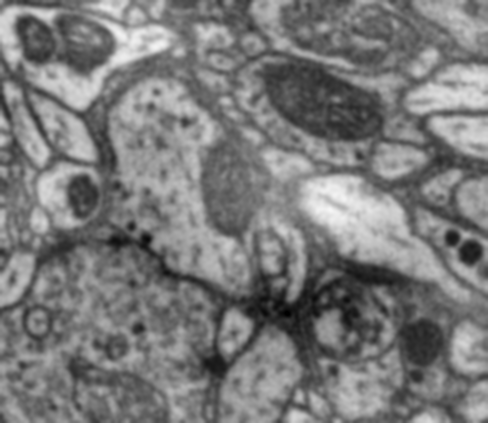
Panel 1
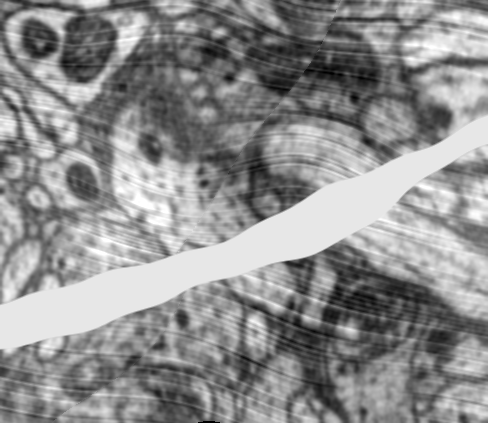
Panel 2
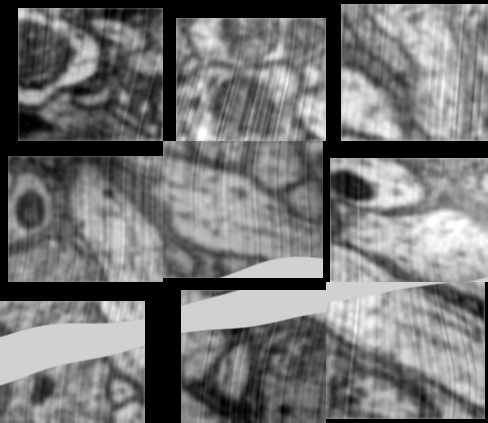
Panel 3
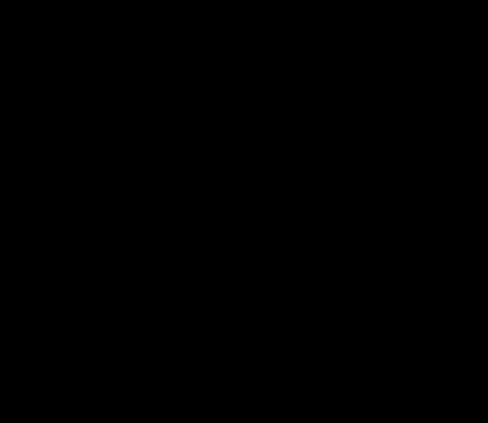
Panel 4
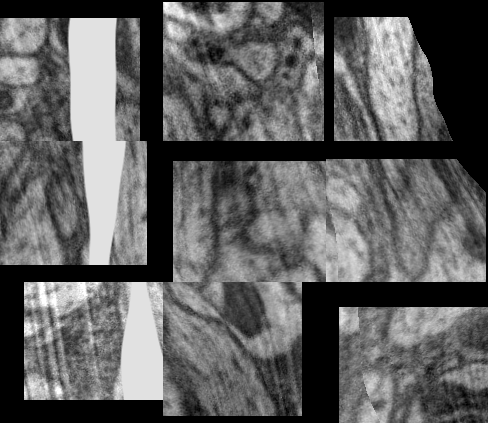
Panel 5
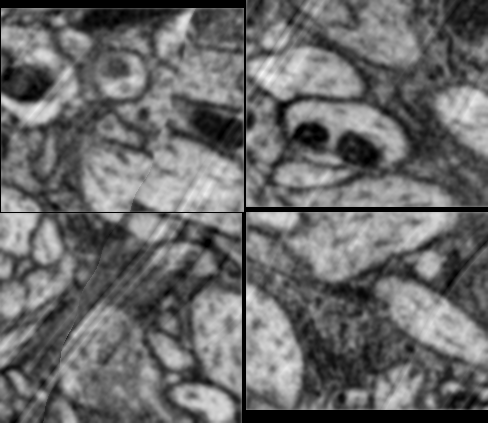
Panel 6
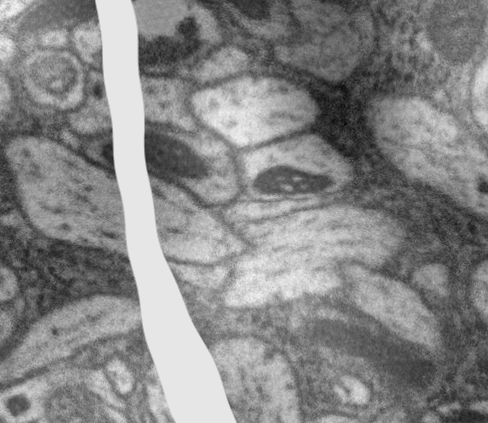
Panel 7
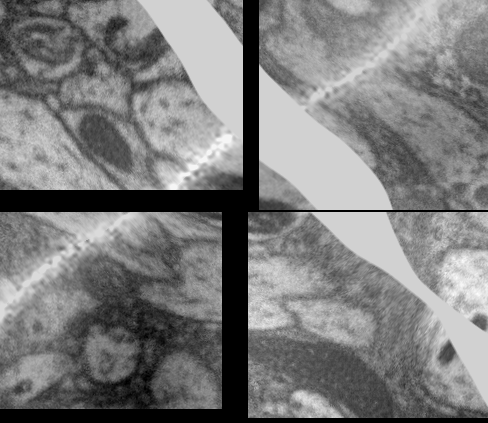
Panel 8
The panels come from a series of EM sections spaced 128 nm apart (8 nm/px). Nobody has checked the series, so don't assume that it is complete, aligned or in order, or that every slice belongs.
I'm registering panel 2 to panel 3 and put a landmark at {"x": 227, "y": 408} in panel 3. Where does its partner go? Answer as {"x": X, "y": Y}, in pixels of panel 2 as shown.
{"x": 302, "y": 384}

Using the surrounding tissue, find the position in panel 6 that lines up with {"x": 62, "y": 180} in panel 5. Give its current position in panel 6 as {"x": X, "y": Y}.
{"x": 201, "y": 247}

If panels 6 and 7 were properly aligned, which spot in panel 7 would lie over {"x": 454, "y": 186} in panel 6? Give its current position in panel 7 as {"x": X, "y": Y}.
{"x": 432, "y": 200}

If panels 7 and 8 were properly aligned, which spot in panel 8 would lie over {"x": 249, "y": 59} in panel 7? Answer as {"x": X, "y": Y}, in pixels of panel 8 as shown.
{"x": 265, "y": 60}

